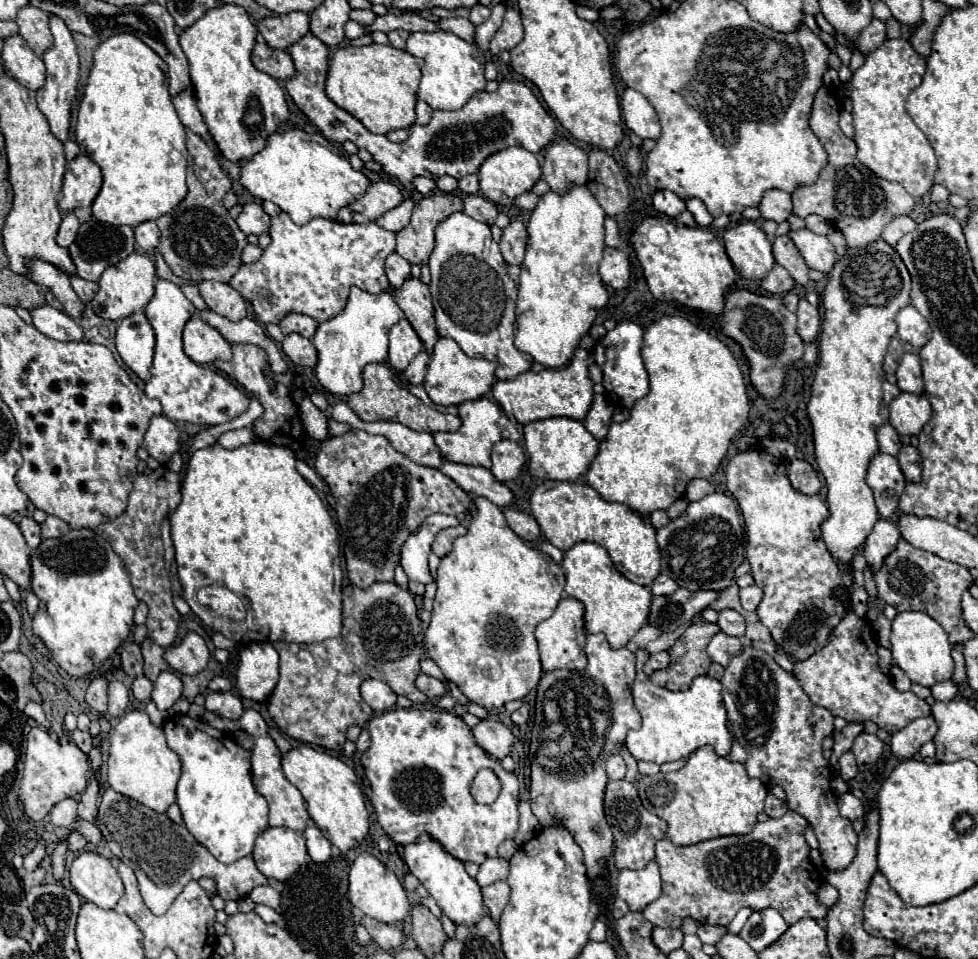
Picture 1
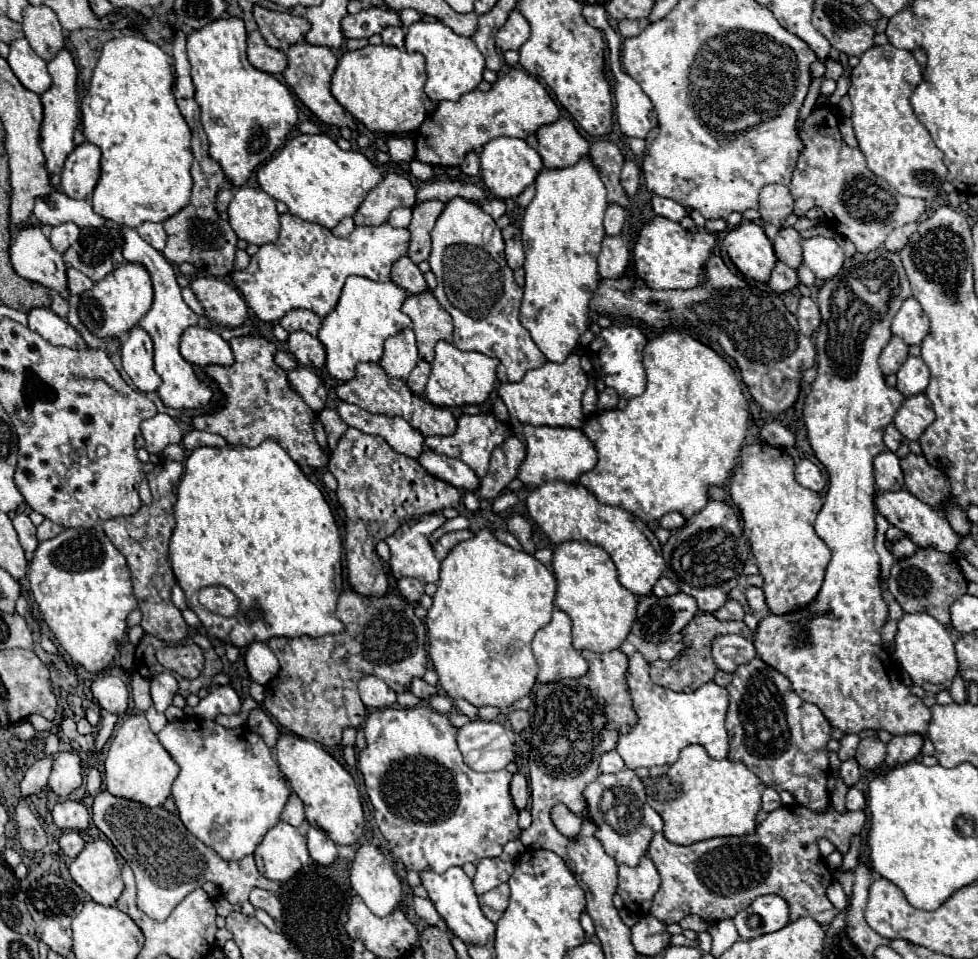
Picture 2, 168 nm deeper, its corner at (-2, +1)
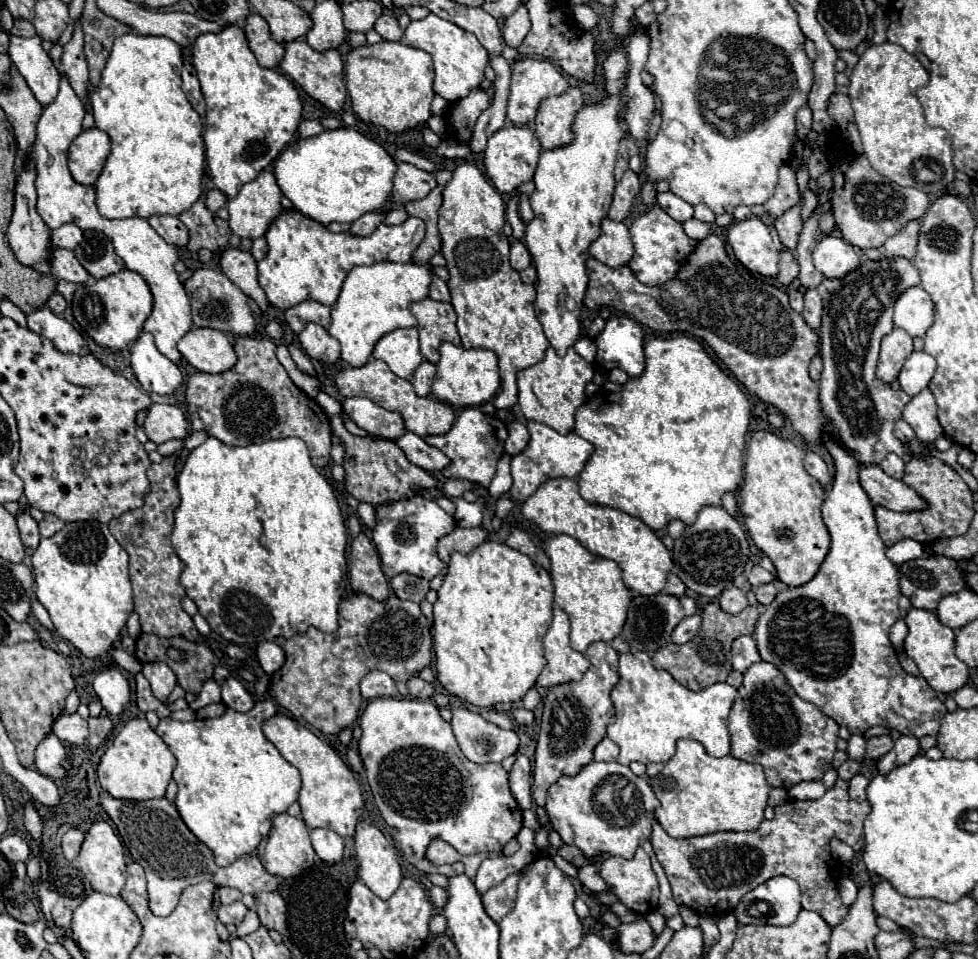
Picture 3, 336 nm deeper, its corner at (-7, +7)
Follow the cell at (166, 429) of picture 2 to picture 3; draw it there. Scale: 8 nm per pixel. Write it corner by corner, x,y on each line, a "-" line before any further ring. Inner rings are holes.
153,404
145,416
145,434
155,444
169,440
185,440
189,434
189,422
177,406

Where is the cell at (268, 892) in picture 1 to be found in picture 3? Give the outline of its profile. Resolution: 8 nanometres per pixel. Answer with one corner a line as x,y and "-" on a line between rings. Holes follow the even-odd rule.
277,892
255,894
255,904
257,904
257,914
259,914
259,920
263,926
275,928
279,932
287,929
285,900

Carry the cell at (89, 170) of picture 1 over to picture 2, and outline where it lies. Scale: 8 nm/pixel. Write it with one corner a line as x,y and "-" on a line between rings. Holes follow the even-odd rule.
90,142
76,146
62,168
62,190
70,198
88,198
100,174
100,148

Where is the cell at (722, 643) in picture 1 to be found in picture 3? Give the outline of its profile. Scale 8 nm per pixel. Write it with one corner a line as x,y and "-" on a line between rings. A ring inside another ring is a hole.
747,634
739,636
739,638
733,642
731,654
733,654
733,658
731,658
733,670
737,670
737,672
745,672
751,664
755,664
755,662
761,660
755,640
753,640
751,636
747,636

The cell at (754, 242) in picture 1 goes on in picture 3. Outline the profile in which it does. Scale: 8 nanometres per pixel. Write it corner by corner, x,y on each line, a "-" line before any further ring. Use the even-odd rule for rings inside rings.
757,216
735,222
727,232
727,242
745,268
763,276
777,276
779,250
771,240
769,228

